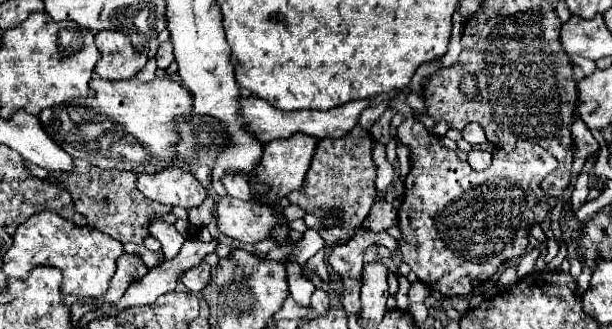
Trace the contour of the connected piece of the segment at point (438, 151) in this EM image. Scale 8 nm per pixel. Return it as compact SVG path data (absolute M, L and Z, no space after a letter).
M405 117L397 127L397 137L411 149L411 171L405 179L405 197L399 209L401 239L397 245L403 255L401 261L411 267L419 281L441 295L469 295L481 283L491 281L501 265L521 257L529 245L529 229L549 217L551 205L541 189L541 181L557 167L557 159L535 143L519 141L515 151L499 151L493 155L489 169L475 171L467 161L459 161L455 151L447 149L437 137L427 133L417 117Z

